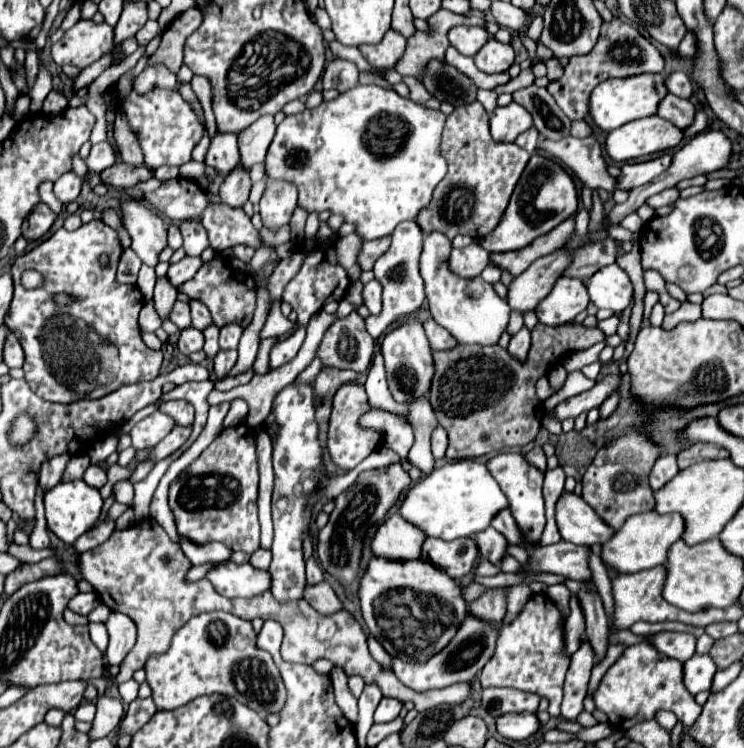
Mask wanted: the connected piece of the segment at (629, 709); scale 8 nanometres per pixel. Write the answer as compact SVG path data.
M647 642L629 646L603 676L601 686L593 696L595 708L607 714L609 724L615 730L629 730L635 724L653 720L659 710L673 712L683 728L689 730L699 718L701 706L697 706L695 698L685 690L681 666L683 664L677 660L667 660L665 656L659 656L657 650L653 650Z

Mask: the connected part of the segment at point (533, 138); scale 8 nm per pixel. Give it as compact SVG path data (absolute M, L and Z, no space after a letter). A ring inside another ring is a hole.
M535 128L527 130L525 134L521 134L521 138L517 138L517 140L515 140L515 144L517 144L517 146L521 146L523 150L527 150L529 154L533 154L533 152L537 150L537 142L539 142L539 132L537 132Z

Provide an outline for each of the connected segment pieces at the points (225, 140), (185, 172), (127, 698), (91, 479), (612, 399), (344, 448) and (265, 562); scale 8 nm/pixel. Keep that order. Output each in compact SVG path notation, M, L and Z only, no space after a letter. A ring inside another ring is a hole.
M219 134L211 140L209 152L205 156L205 164L227 176L231 170L239 166L239 150L237 150L237 134Z
M191 160L191 162L187 162L185 166L181 166L179 168L179 176L185 176L185 178L201 178L203 176L203 170L205 170L205 164L199 164L199 162L195 162L195 160Z
M134 679L118 686L119 694L124 704L129 704L138 697L139 683Z
M89 466L85 470L85 476L83 480L89 484L89 486L95 486L95 488L101 488L105 482L107 482L107 474L99 468L99 466Z
M614 392L605 402L600 406L600 420L608 418L617 408L619 403L619 394Z
M347 382L343 384L333 400L333 412L331 412L331 422L329 422L329 456L331 462L343 470L355 468L361 460L365 460L373 450L377 450L383 442L381 432L373 428L363 428L359 424L361 416L371 412L373 406L369 404L367 392L361 382Z
M259 548L257 552L251 554L251 560L249 562L253 566L257 566L257 568L269 568L269 564L271 564L271 552L265 550L265 548Z

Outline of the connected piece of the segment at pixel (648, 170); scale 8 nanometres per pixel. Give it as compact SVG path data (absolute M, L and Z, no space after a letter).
M661 154L661 156L655 158L655 160L623 164L617 186L619 186L621 190L633 190L633 188L637 188L637 186L643 186L643 184L651 182L653 178L661 176L661 174L671 166L671 160L673 160L671 154Z

